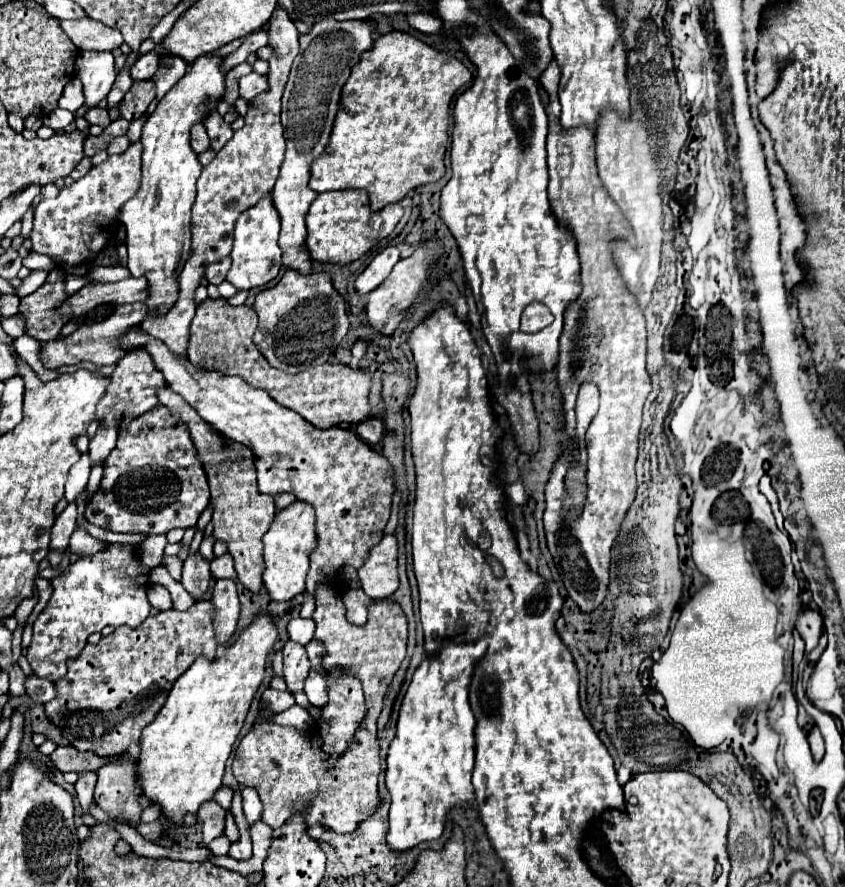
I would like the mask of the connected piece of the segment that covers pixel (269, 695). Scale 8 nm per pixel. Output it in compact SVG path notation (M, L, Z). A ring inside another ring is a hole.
M267 688L267 690L263 692L263 696L261 696L261 702L263 702L265 706L269 706L269 710L271 710L273 714L279 714L281 710L287 710L289 706L293 706L293 704L295 704L295 698L293 698L293 694L289 694L289 692L277 692L277 690L273 690L273 688Z

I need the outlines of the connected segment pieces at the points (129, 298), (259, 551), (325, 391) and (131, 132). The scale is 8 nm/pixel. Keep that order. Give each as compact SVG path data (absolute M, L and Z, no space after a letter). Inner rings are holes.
M127 278L121 282L91 282L75 292L57 312L73 314L75 318L93 310L99 304L133 304L147 300L147 280L145 278Z
M161 388L157 392L157 398L163 406L167 406L173 414L177 414L189 428L191 438L197 446L199 456L203 458L203 468L209 480L211 488L211 504L213 504L213 536L217 540L227 542L229 554L235 560L235 570L239 582L251 590L259 592L263 586L261 574L263 574L263 534L269 530L273 518L275 518L275 502L273 496L261 494L257 488L257 478L255 478L255 464L253 464L253 454L247 446L233 442L217 432L209 430L209 424L205 424L199 414L173 390ZM217 456L229 456L227 462L217 462Z
M205 300L191 322L189 330L189 350L187 356L193 364L219 370L221 374L241 374L241 378L251 384L267 390L275 402L285 408L295 410L307 422L317 428L331 428L341 422L359 424L369 418L369 388L371 376L365 370L349 368L343 364L323 364L303 370L299 374L287 374L277 368L271 368L269 362L255 348L251 336L257 328L257 314L249 306L229 306L227 300Z
M145 113L143 114L143 116L141 116L141 118L138 118L137 120L130 122L129 129L126 135L128 136L129 141L131 143L140 140L142 128L146 120L147 115Z

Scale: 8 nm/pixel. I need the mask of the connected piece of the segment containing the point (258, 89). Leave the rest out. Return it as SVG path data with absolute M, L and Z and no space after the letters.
M255 70L239 80L239 94L241 94L241 98L245 98L247 102L251 102L257 94L261 94L261 92L265 92L265 90L269 90L267 76L257 74Z

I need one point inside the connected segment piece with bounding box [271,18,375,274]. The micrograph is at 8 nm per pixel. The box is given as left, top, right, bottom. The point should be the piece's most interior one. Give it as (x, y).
(328, 51)

